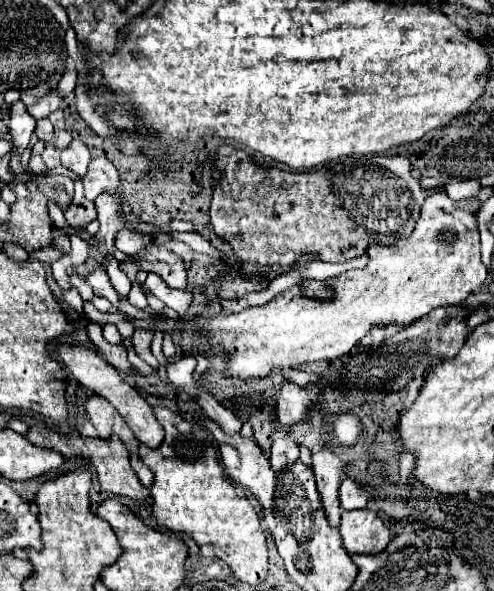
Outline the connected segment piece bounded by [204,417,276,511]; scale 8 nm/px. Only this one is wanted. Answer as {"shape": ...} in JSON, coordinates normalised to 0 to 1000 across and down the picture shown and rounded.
{"shape":[[[413,706],[413,719],[425,726],[425,733],[433,736],[433,743],[441,746],[441,760],[445,760],[445,777],[453,783],[453,794],[462,800],[462,807],[470,810],[470,817],[498,824],[530,854],[530,861],[551,865],[555,861],[555,831],[559,831],[559,804],[547,794],[547,780],[543,773],[530,766],[530,760],[522,756],[522,750],[514,743],[490,743],[486,736],[462,739],[453,736],[453,729],[425,712],[421,706]]]}

